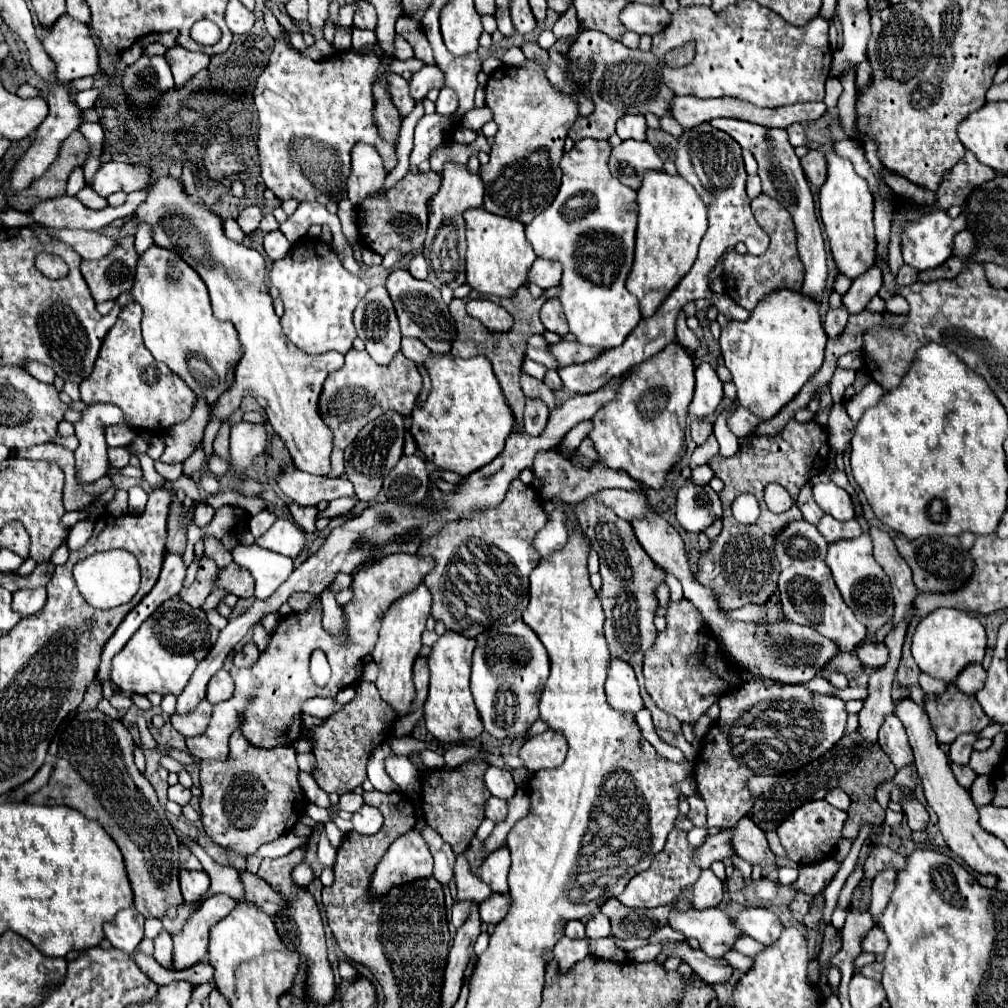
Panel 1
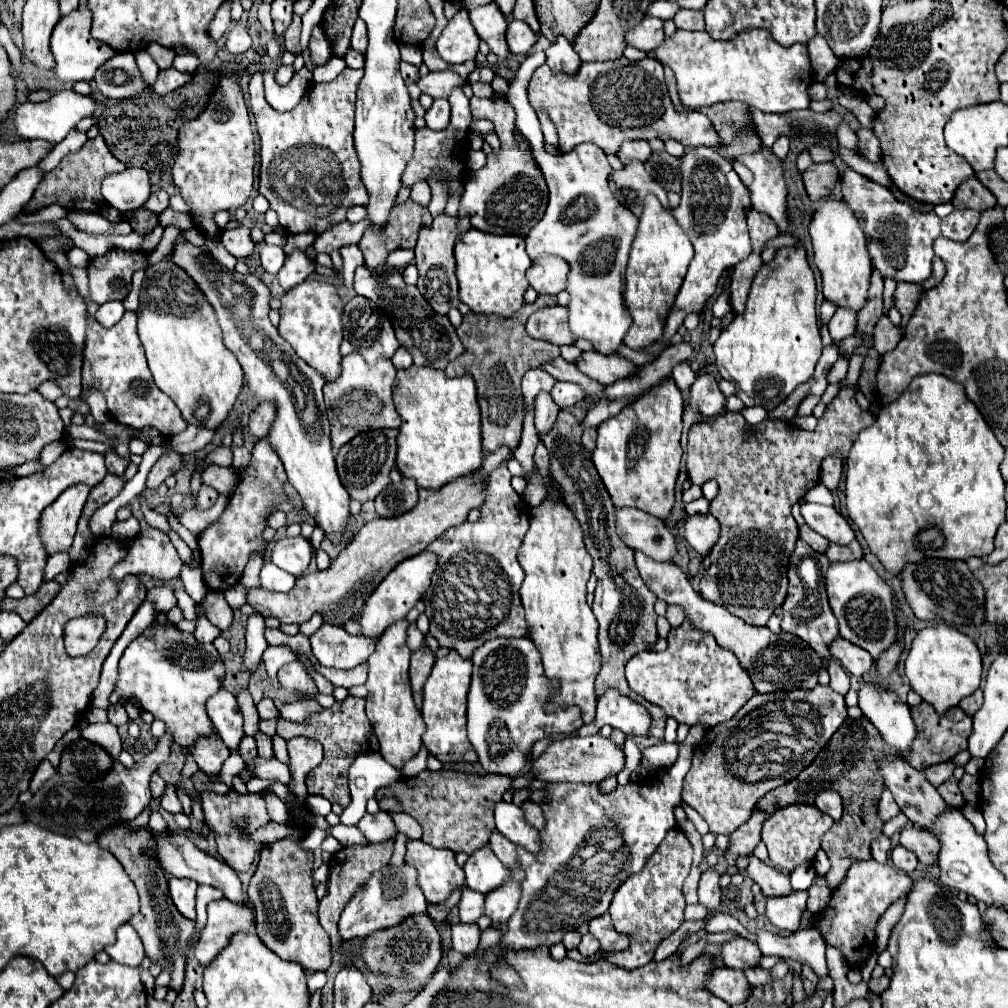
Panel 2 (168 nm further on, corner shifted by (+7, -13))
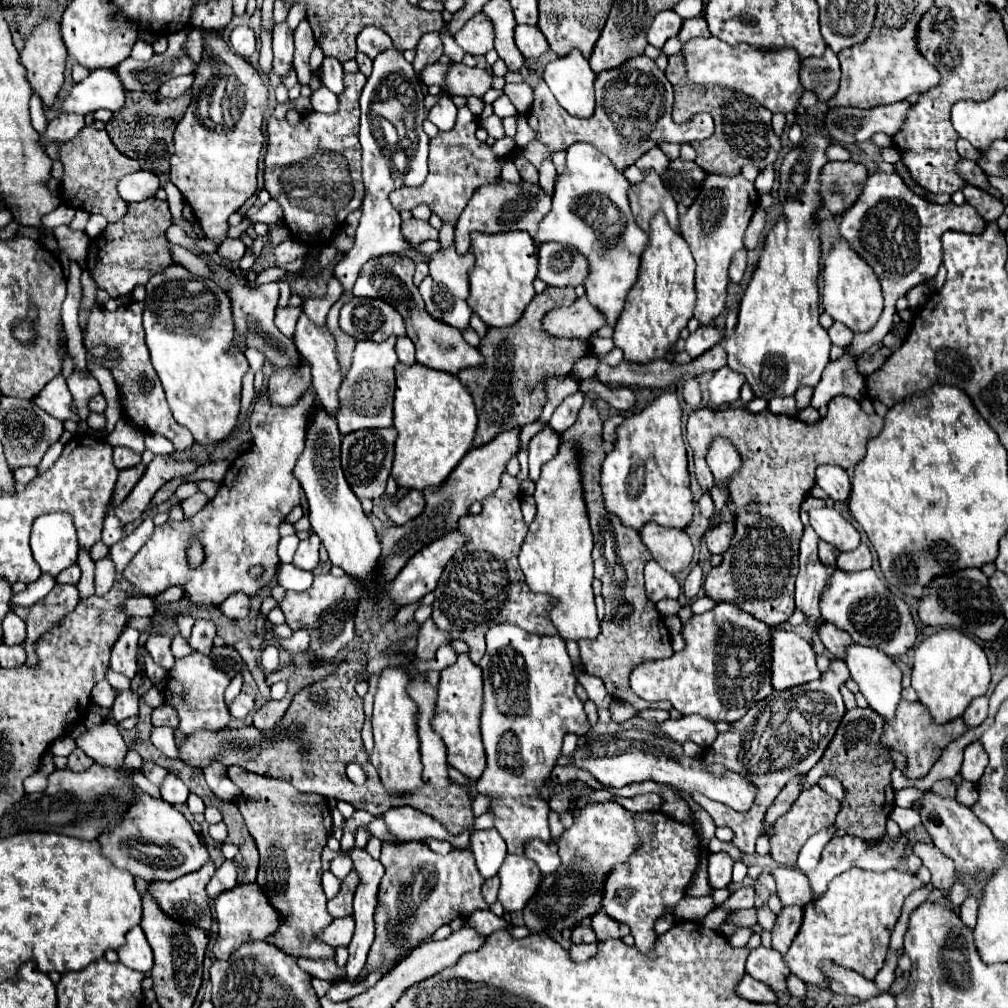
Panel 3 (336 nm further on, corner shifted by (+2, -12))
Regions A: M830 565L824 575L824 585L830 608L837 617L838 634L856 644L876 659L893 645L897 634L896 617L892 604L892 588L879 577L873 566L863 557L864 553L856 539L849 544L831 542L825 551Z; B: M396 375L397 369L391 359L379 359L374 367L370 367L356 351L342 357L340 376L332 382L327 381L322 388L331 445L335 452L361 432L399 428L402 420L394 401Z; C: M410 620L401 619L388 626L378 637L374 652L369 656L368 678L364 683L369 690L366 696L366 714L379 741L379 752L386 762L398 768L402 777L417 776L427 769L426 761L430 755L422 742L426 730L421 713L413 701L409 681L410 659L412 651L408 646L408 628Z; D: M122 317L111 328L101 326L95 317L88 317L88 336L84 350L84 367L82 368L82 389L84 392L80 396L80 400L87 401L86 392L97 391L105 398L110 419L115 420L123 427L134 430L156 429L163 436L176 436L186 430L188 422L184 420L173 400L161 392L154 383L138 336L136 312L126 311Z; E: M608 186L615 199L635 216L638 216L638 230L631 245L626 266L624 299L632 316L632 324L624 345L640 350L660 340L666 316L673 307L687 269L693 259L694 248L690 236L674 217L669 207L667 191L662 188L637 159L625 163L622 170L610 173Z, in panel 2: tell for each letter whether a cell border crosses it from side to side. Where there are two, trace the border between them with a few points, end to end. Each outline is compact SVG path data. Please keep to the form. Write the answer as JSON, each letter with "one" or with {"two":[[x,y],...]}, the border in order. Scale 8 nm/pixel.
{"A":{"two":[[862,557],[858,556],[830,563]]},"B":"one","C":{"two":[[423,747],[414,756],[407,759],[399,769]]},"D":"one","E":{"two":[[668,207],[664,207],[650,193],[643,200],[639,217]]}}

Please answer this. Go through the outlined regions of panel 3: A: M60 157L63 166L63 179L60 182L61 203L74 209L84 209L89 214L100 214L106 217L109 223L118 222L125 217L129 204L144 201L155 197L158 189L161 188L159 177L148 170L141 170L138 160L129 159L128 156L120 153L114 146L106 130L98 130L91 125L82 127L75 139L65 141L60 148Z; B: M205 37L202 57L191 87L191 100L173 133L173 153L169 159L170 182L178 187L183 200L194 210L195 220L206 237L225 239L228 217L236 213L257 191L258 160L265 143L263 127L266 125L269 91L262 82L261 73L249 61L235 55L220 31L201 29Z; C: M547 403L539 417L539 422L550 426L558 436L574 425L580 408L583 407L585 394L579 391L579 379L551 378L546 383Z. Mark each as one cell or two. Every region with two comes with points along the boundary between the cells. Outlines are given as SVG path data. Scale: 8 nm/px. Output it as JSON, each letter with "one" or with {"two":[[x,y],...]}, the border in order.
{"A":{"two":[[140,170],[125,174],[116,184],[117,193],[128,204]]},"B":"one","C":{"two":[[578,390],[570,394],[553,411],[547,424]]}}

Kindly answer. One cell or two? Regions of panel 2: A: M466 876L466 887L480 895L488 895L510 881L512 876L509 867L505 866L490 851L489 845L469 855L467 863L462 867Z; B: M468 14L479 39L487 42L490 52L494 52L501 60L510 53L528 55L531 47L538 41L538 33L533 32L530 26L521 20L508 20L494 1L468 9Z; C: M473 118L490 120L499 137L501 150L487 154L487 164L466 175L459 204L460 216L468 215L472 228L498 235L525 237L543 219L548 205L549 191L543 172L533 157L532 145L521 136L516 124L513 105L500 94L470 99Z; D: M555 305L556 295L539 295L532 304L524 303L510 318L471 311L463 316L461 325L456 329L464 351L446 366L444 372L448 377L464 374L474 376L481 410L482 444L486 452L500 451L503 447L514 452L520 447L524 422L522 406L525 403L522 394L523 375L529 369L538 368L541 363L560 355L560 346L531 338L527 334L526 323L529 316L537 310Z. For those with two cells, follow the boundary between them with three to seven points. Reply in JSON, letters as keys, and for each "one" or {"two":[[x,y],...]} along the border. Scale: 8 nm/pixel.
{"A":"one","B":{"two":[[509,20],[505,31],[505,41],[510,52]]},"C":"one","D":"one"}

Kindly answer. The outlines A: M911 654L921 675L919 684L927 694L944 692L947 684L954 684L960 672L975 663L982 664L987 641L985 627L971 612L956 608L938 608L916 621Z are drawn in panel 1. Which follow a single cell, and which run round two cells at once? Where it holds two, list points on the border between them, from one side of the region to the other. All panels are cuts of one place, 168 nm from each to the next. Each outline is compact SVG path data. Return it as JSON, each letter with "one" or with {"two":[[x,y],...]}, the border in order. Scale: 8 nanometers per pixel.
{"A":{"two":[[921,673],[925,672],[946,684]]}}

